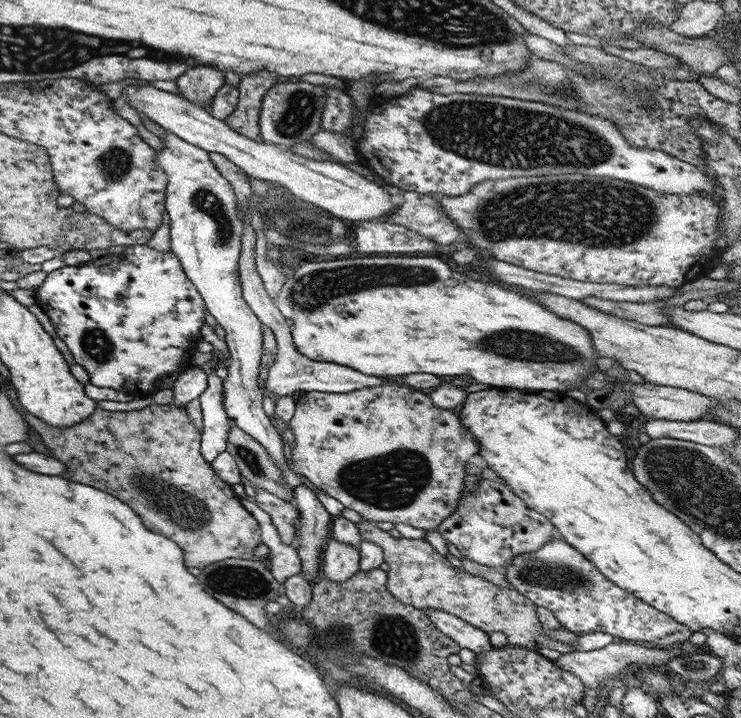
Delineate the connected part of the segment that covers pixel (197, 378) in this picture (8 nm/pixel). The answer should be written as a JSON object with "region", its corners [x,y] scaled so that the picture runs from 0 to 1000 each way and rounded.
{"region":[[[255,510],[246,515],[233,533],[235,560],[242,565],[252,564],[262,554],[267,554],[279,539],[278,511]]]}

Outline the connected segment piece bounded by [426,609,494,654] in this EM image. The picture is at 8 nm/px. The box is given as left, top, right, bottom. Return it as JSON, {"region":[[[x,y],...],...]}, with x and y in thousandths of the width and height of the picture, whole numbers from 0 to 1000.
{"region":[[[575,848],[578,861],[586,866],[588,875],[605,887],[610,887],[621,901],[633,903],[637,908],[653,909],[667,904],[660,891],[660,883],[637,869],[591,848]]]}

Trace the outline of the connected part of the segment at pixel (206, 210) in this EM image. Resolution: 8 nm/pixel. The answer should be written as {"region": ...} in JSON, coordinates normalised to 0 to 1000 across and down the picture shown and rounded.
{"region":[[[221,182],[221,191],[217,192],[221,205],[211,210],[211,226],[227,245],[227,258],[224,258],[223,294],[229,302],[229,345],[242,359],[246,375],[251,386],[262,396],[266,407],[277,422],[277,429],[289,440],[293,451],[297,451],[305,461],[304,476],[310,487],[310,503],[305,508],[308,522],[301,526],[302,543],[302,567],[305,575],[321,596],[325,596],[332,604],[344,610],[348,617],[354,618],[359,628],[364,631],[370,649],[381,653],[381,664],[386,675],[402,678],[408,673],[405,664],[394,659],[386,636],[383,634],[383,618],[378,600],[367,585],[355,571],[356,542],[351,540],[348,524],[351,518],[351,504],[358,493],[354,450],[340,433],[339,428],[329,419],[323,387],[323,357],[325,352],[325,331],[329,325],[328,306],[318,297],[320,273],[316,270],[313,258],[297,242],[296,234],[286,228],[286,221],[281,210],[273,205],[260,202],[248,196],[248,194],[232,187],[229,182]]]}

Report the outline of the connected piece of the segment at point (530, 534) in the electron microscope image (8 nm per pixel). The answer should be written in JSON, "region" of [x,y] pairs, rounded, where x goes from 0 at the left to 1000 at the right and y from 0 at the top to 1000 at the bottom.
{"region":[[[656,664],[645,671],[640,685],[618,696],[615,710],[588,738],[602,756],[613,758],[626,776],[671,794],[688,788],[691,777],[698,773],[725,769],[754,744],[740,720],[718,710],[677,669]]]}

